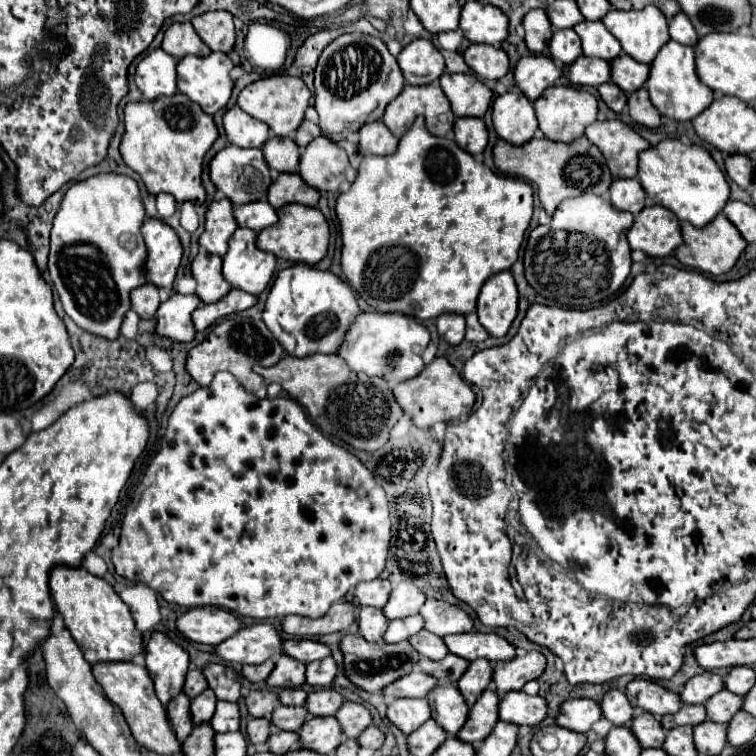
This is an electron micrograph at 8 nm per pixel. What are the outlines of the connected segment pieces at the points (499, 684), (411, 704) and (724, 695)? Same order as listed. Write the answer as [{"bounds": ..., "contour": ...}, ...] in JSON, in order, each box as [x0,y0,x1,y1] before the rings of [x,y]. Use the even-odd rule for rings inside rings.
[{"bounds":[491,651,545,693],"contour":[[[527,651],[523,657],[491,663],[491,667],[491,681],[499,693],[519,691],[527,681],[537,679],[545,671],[545,657],[539,651]]]},{"bounds":[387,699,431,735],"contour":[[[395,699],[387,705],[387,719],[405,735],[413,733],[423,721],[431,717],[427,699]]]},{"bounds":[707,689,741,723],"contour":[[[723,689],[719,693],[715,693],[711,699],[707,699],[707,717],[713,723],[729,723],[731,717],[741,709],[741,697]]]}]

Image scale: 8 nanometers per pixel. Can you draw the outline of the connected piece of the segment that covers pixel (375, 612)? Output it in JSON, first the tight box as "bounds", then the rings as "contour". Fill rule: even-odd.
{"bounds":[359,607,387,641],"contour":[[[361,607],[359,611],[359,633],[367,641],[379,641],[387,629],[387,619],[381,609]]]}

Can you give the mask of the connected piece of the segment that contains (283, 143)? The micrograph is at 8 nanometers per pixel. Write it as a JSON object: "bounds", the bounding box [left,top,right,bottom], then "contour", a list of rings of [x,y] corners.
{"bounds":[263,137,299,173],"contour":[[[273,137],[263,145],[265,161],[279,173],[293,173],[299,165],[299,147],[291,137]]]}

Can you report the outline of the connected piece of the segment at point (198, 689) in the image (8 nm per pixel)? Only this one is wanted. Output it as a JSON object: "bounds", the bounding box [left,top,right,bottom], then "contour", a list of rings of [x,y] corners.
{"bounds":[183,667,207,699],"contour":[[[191,667],[191,669],[187,671],[185,683],[183,683],[183,693],[185,693],[189,699],[195,699],[195,697],[201,695],[205,689],[207,689],[207,679],[205,679],[203,671],[197,669],[197,667]]]}

